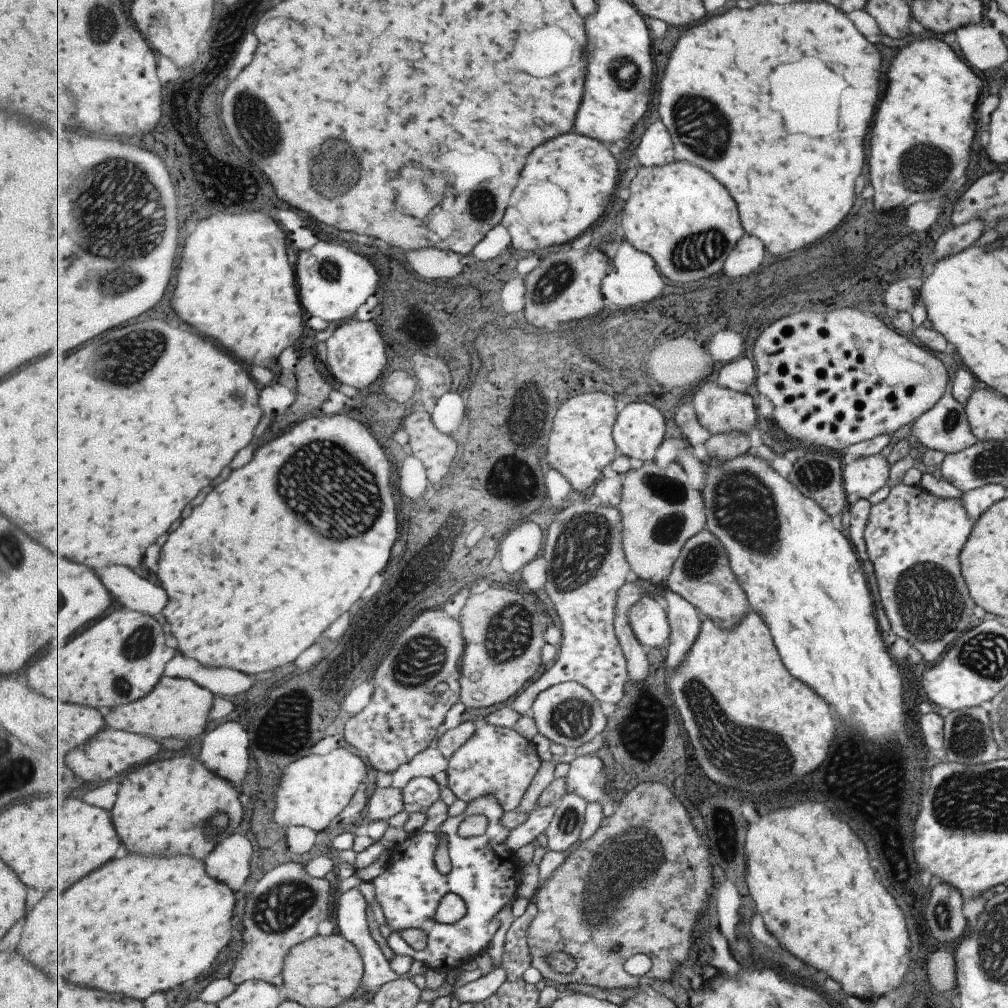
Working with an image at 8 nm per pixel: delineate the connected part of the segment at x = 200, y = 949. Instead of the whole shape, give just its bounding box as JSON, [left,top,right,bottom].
[16,854,236,1000]

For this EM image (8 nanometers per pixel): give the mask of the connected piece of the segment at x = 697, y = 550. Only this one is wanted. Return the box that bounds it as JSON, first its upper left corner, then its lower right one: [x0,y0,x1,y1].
[666,528,751,631]

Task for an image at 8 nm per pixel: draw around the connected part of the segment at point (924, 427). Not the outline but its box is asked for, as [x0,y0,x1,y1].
[906,390,976,455]

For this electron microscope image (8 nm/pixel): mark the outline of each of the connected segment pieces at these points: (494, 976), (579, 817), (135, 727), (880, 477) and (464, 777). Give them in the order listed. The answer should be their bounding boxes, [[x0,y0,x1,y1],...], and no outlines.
[[452,967,507,1004],[546,792,587,852],[105,676,213,738],[842,454,889,499],[446,723,541,812]]

